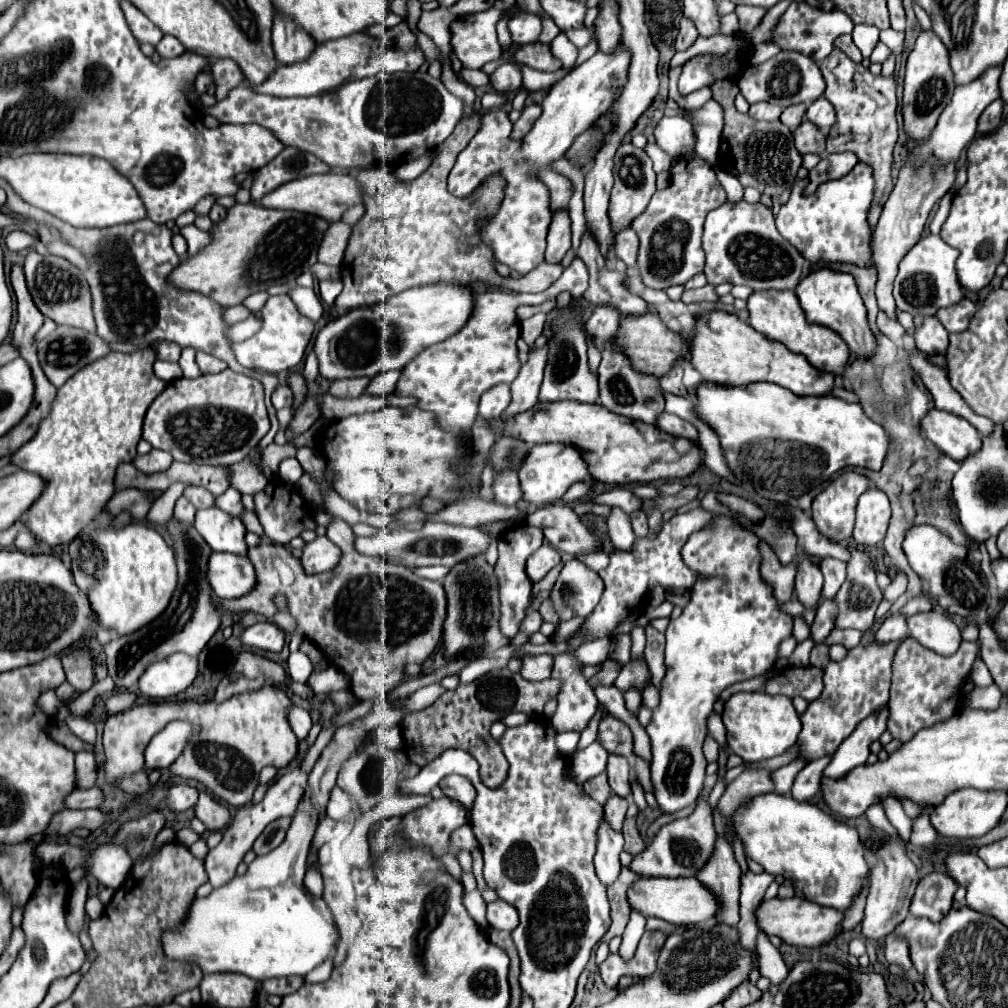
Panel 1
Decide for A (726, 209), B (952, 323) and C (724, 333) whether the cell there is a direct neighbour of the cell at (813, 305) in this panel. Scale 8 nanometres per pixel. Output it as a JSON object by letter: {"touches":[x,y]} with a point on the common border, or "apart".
{"A":{"touches":[801,278]},"B":"apart","C":"apart"}

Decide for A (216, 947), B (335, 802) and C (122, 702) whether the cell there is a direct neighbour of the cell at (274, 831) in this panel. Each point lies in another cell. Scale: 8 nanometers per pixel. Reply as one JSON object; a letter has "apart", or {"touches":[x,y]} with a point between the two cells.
{"A":{"touches":[281,842]},"B":"apart","C":"apart"}

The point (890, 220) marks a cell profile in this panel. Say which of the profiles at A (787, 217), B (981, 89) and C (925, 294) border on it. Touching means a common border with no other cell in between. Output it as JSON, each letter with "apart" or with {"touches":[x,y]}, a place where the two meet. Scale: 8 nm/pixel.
{"A":{"touches":[873,249]},"B":{"touches":[946,163]},"C":{"touches":[898,269]}}

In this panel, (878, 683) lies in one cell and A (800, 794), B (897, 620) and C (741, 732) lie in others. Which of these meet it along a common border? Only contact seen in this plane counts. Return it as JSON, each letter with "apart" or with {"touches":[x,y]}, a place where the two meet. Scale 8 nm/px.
{"A":{"touches":[819,758]},"B":{"touches":[886,641]},"C":{"touches":[801,728]}}

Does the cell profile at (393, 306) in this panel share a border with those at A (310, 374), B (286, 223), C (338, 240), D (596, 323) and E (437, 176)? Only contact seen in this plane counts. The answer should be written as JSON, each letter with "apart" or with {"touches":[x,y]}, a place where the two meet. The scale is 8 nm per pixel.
{"A":{"touches":[317,361]},"B":"apart","C":"apart","D":"apart","E":{"touches":[408,289]}}

